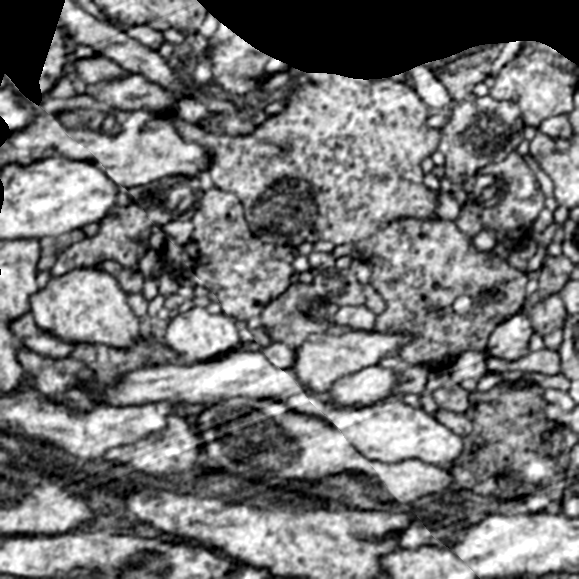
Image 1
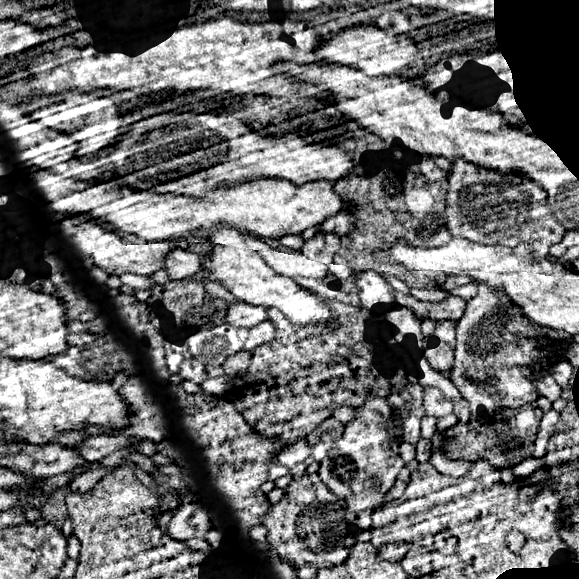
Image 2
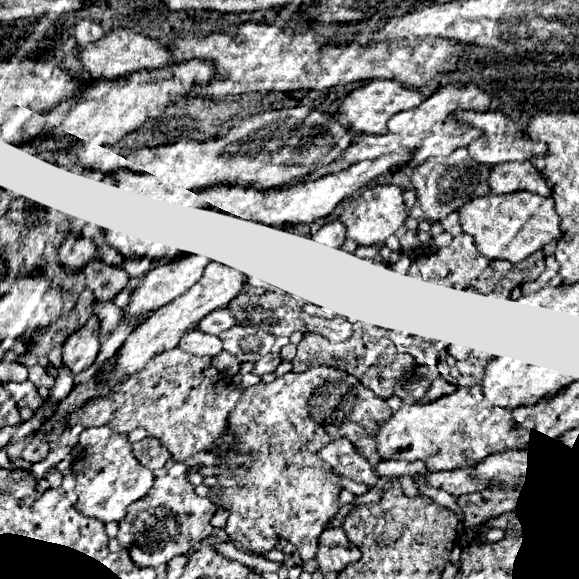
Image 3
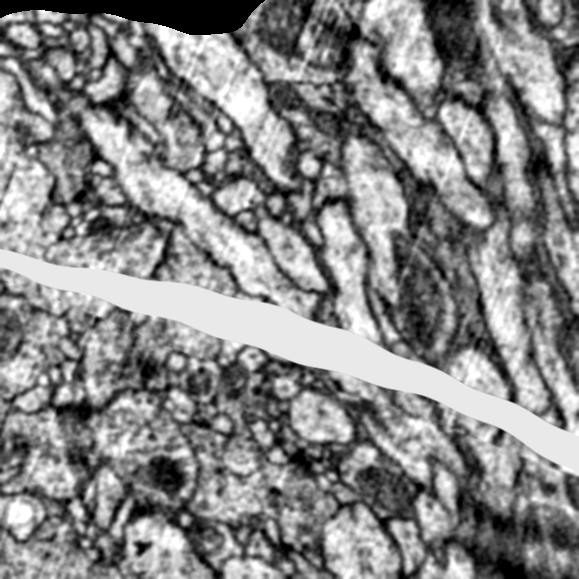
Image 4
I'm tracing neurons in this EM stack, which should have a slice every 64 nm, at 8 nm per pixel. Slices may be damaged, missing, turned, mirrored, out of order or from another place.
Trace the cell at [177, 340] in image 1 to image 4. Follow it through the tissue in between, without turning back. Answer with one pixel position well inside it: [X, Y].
[319, 419]

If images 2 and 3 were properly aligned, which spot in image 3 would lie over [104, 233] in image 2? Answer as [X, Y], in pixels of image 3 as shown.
[366, 200]

